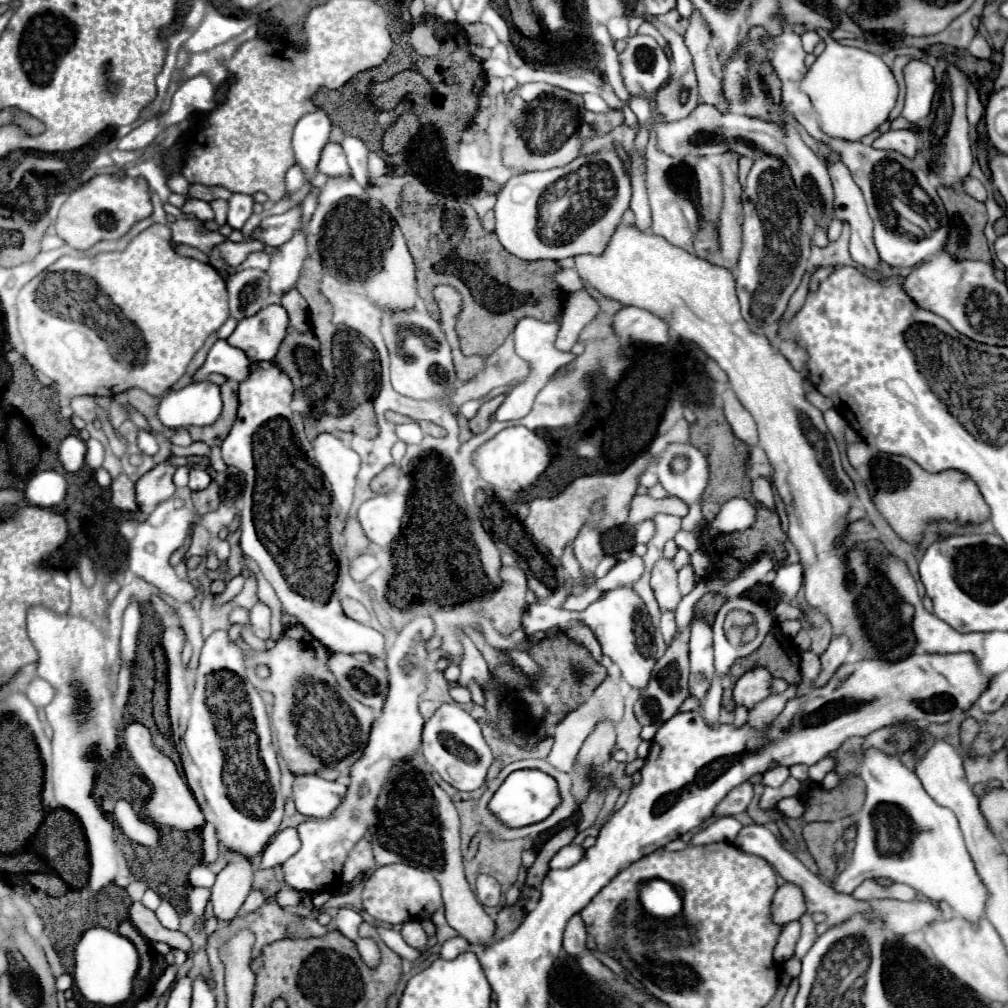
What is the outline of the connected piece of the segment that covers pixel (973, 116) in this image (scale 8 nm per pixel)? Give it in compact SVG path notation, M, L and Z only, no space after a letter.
M968 94L968 124L972 128L976 128L980 124L982 112L984 112L984 106L982 106L978 94Z

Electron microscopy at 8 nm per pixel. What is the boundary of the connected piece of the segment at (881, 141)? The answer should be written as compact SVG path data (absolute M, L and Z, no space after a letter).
M890 130L886 134L880 134L872 146L880 148L880 150L894 150L908 158L914 158L920 148L918 138L912 130Z

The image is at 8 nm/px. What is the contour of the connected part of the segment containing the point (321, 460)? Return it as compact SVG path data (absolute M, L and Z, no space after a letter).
M320 434L312 446L320 472L332 484L332 494L342 500L342 506L352 506L356 474L360 470L358 454L332 434Z

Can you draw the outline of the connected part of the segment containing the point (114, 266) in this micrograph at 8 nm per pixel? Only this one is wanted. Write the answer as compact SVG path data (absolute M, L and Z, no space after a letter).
M150 226L148 230L144 230L136 238L132 238L132 242L122 252L100 252L92 258L88 258L88 256L82 256L82 258L62 256L52 266L48 266L40 276L30 280L18 296L18 326L20 326L24 346L26 346L24 356L30 362L30 366L34 370L40 370L42 374L46 374L56 384L58 394L68 398L68 400L82 396L82 394L116 396L116 394L126 392L130 388L142 388L152 396L162 396L166 390L172 388L174 382L178 382L184 376L186 366L190 364L194 354L204 346L204 340L214 330L218 330L226 320L228 320L228 292L226 292L224 278L210 264L176 254L174 248L170 246L170 230L166 226Z

